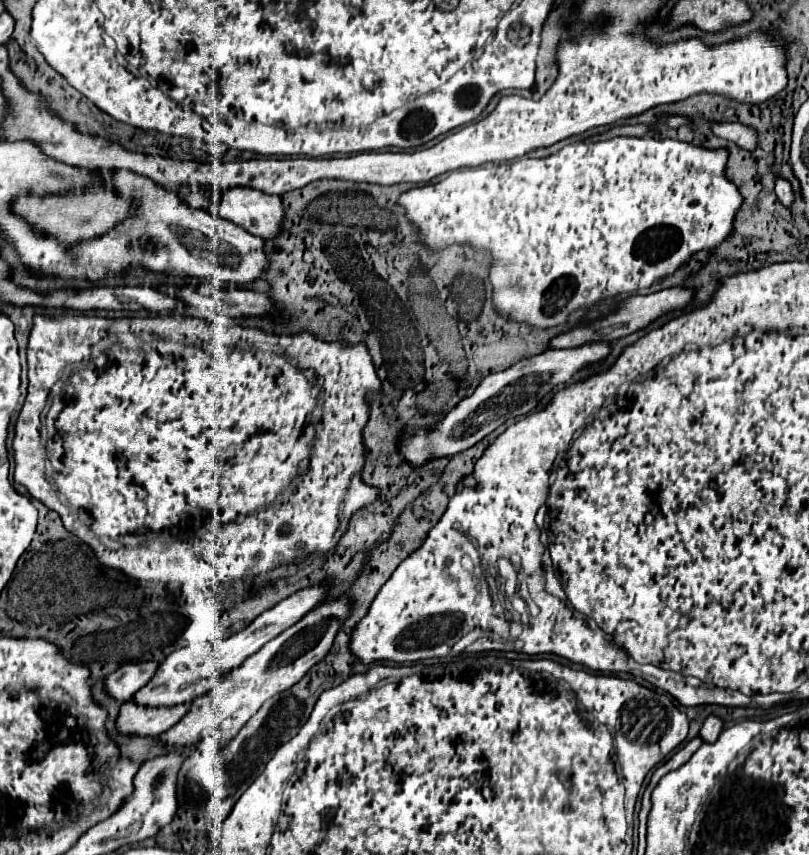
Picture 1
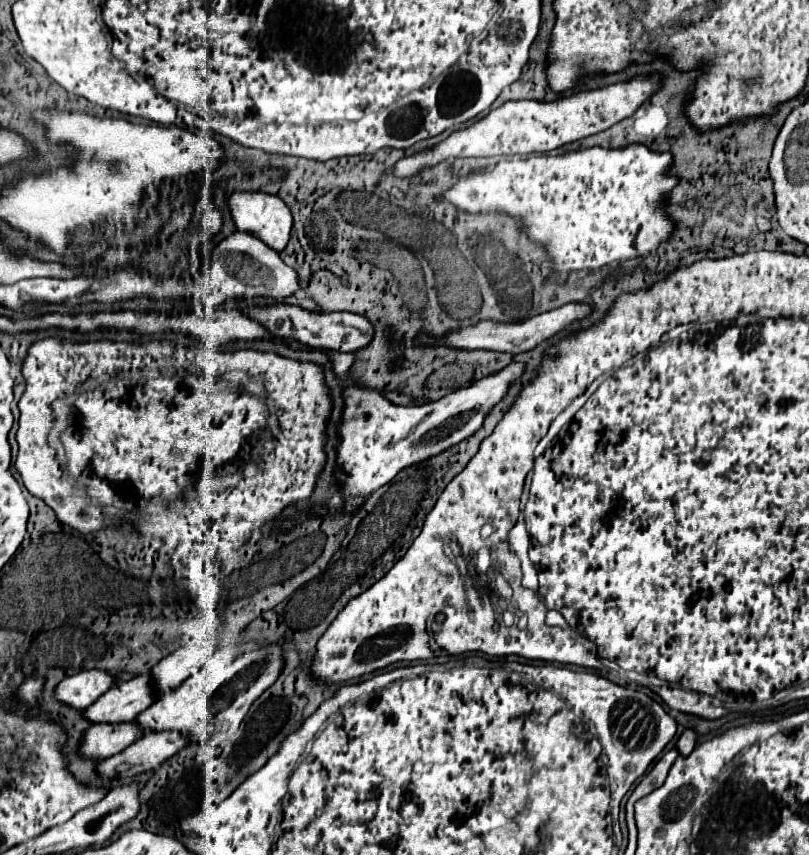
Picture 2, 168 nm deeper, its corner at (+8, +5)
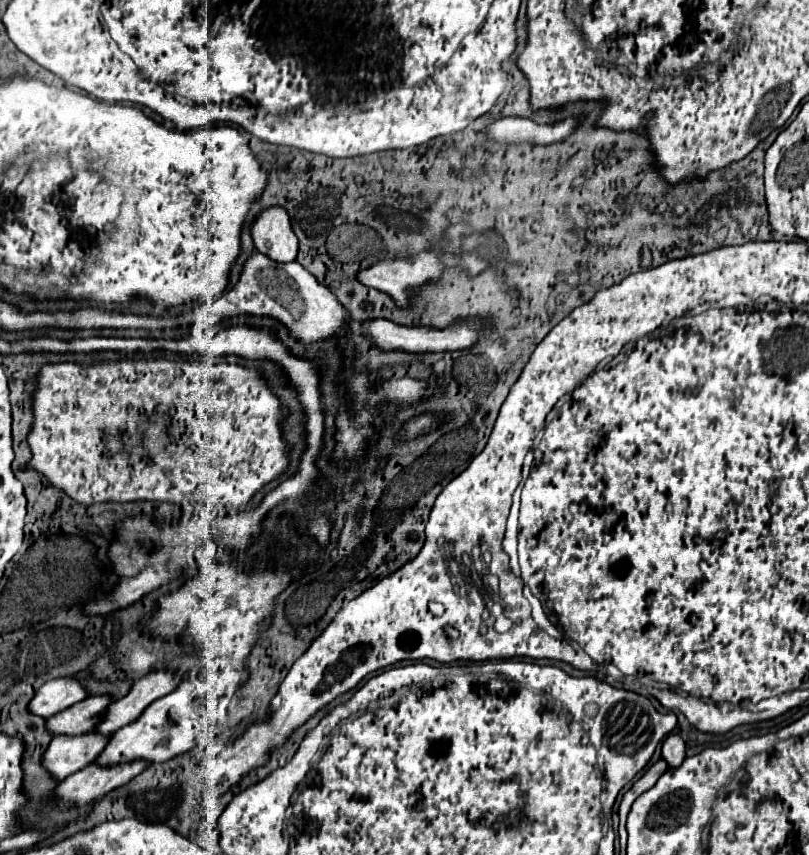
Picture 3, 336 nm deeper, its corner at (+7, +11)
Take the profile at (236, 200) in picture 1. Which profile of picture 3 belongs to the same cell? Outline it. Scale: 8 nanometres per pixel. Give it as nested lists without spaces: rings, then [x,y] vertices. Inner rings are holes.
[[[265,207],[251,225],[255,249],[279,263],[295,261],[297,237],[283,207]]]

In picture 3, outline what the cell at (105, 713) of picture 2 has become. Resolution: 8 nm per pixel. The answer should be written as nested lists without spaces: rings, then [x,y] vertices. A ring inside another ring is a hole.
[[[91,695],[73,707],[53,715],[47,721],[47,727],[53,735],[81,735],[93,731],[97,719],[105,715],[105,707],[113,701],[111,695]]]

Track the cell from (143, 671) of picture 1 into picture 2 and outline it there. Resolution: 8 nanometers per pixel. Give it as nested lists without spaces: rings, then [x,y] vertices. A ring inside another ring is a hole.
[[[80,671],[72,677],[62,679],[54,689],[54,699],[76,711],[84,711],[92,705],[104,691],[114,685],[114,677],[106,671]]]

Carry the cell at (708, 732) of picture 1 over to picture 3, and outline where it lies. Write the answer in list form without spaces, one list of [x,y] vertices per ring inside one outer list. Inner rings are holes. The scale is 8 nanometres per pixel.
[[[679,733],[669,735],[663,743],[663,759],[667,761],[669,767],[677,767],[685,759],[685,741]]]

